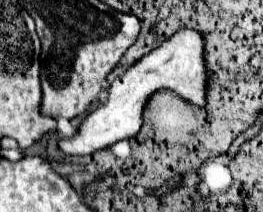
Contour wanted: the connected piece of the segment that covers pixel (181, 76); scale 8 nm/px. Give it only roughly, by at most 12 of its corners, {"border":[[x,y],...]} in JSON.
{"border":[[180,27],[114,77],[108,101],[58,147],[90,155],[142,129],[170,89],[204,109],[204,35]]}

